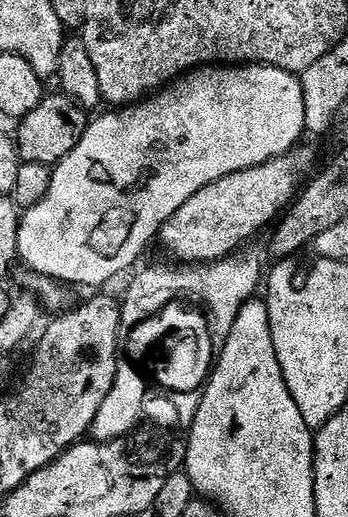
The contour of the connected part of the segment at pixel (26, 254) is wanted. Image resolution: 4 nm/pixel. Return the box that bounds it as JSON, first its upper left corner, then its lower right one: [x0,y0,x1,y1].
[19,65,307,289]

